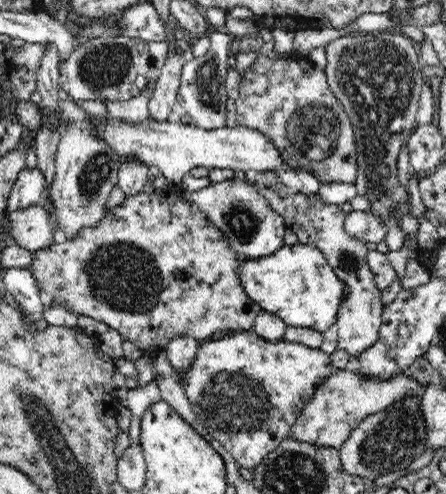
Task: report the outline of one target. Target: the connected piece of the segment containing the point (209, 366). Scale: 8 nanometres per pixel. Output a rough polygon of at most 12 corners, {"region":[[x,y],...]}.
{"region":[[252,330],[201,342],[183,389],[253,472],[335,371]]}

